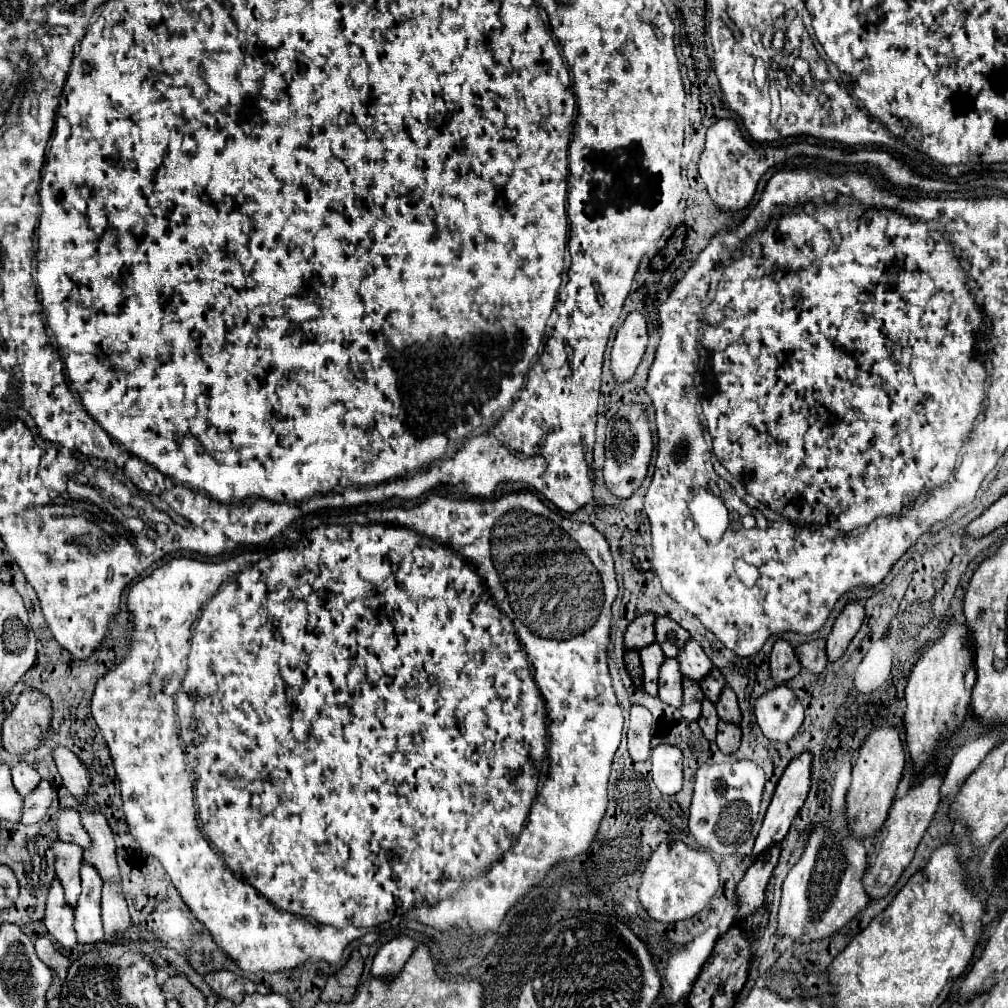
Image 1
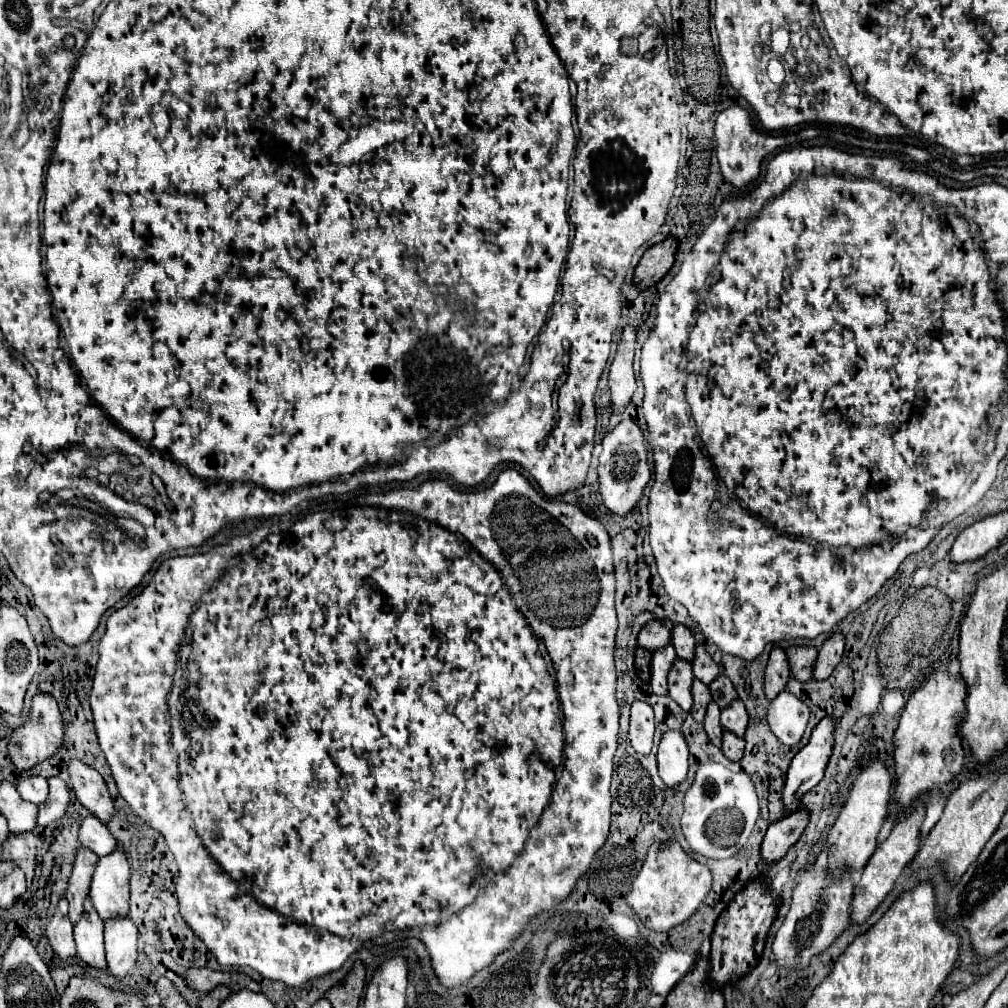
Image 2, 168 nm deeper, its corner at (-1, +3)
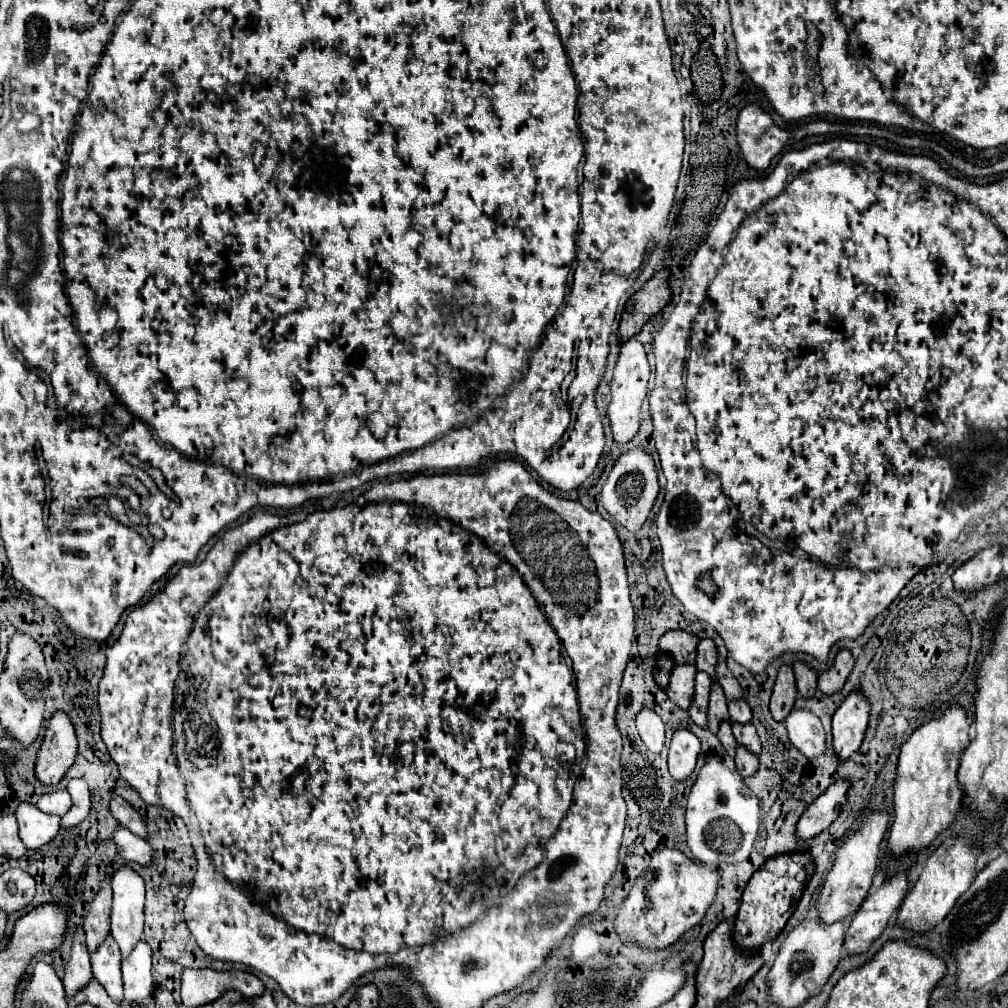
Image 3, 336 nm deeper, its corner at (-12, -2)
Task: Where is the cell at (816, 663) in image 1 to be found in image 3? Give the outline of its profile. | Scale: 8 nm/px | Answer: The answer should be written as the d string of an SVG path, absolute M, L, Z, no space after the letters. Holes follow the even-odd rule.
M795 662L793 672L795 672L795 682L797 682L799 696L801 698L811 698L815 694L815 688L817 688L817 674L811 668L807 668L803 662Z

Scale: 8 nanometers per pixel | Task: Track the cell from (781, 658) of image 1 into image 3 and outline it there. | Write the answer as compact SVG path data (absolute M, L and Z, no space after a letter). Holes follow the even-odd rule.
M781 666L775 688L773 688L773 696L771 696L771 714L773 720L783 722L785 716L789 716L789 712L793 710L793 702L797 698L797 688L795 688L795 676L791 666Z

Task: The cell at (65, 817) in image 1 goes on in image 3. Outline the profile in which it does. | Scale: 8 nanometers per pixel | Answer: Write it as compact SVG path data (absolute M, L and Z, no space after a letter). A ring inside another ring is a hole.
M119 826L115 832L115 844L119 854L127 860L127 862L137 862L141 866L149 866L153 860L153 850L149 848L149 844L135 836L133 832L129 832L125 826Z

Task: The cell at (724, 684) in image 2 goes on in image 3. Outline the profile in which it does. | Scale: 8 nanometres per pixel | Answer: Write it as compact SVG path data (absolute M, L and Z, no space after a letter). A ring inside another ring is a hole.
M745 700L729 702L729 714L731 714L733 722L739 722L739 724L751 722L751 708L749 708L749 704Z

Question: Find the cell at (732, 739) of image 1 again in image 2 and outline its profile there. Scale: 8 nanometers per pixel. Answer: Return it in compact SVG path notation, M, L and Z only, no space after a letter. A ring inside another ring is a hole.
M724 731L724 739L722 739L722 751L730 761L738 761L742 759L744 753L744 739L734 735L732 731Z

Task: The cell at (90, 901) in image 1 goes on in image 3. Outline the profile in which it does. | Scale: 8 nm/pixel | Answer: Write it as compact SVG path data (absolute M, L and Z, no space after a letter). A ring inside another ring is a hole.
M107 936L107 940L101 944L101 948L95 954L91 954L91 966L95 980L99 980L99 984L107 990L107 994L115 1002L121 1002L123 1000L121 952L111 936Z

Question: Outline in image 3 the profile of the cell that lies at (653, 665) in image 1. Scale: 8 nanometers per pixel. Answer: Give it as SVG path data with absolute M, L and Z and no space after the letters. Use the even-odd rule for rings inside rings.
M677 664L671 674L667 696L683 710L689 710L689 704L693 700L695 674L697 674L697 668L693 664Z

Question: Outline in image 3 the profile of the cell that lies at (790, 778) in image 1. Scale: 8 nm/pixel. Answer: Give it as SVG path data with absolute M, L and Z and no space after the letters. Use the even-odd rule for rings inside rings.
M861 690L851 692L833 714L833 746L841 760L859 750L869 726L869 702Z

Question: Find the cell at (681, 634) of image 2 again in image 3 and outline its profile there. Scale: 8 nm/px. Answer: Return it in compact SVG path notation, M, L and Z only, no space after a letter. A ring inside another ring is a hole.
M705 638L699 642L697 646L697 670L703 670L707 672L713 682L717 682L717 674L715 674L715 668L717 668L717 646L713 640Z

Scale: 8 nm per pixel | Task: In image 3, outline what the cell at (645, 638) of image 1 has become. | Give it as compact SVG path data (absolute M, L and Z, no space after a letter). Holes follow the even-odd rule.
M673 630L667 632L661 642L659 648L663 652L669 652L677 664L695 664L697 658L697 636L685 630Z

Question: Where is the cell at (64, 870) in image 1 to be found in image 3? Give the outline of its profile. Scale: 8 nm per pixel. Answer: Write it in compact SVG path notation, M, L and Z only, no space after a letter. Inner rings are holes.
M105 878L83 922L89 954L93 954L105 942L105 936L109 936L109 912L111 912L111 878Z

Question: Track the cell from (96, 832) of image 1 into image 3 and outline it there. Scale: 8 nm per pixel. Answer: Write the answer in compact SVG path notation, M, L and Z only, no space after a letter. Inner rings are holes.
M129 866L119 868L113 874L113 912L111 912L111 936L121 948L123 956L143 940L143 902L145 884L141 876Z

